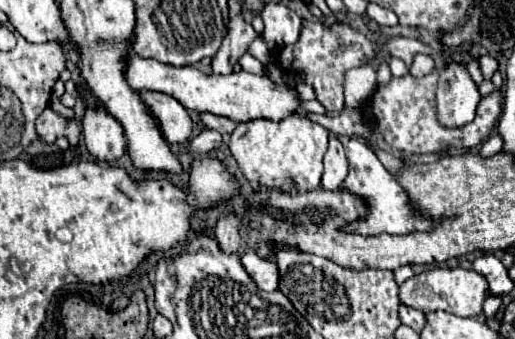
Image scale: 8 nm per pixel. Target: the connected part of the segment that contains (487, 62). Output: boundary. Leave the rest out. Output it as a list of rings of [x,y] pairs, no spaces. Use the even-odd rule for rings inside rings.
[[[477,55],[477,57],[475,57],[475,61],[479,61],[479,65],[481,65],[481,71],[483,71],[483,77],[485,77],[485,79],[491,79],[491,77],[493,77],[493,73],[497,71],[497,67],[499,67],[497,59],[493,59],[491,55]]]

